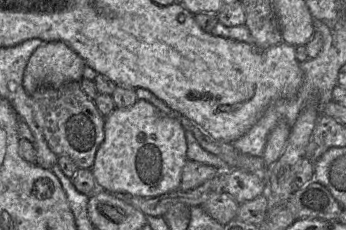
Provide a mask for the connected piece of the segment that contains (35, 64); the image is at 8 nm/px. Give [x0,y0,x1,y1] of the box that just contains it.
[23,42,84,95]

